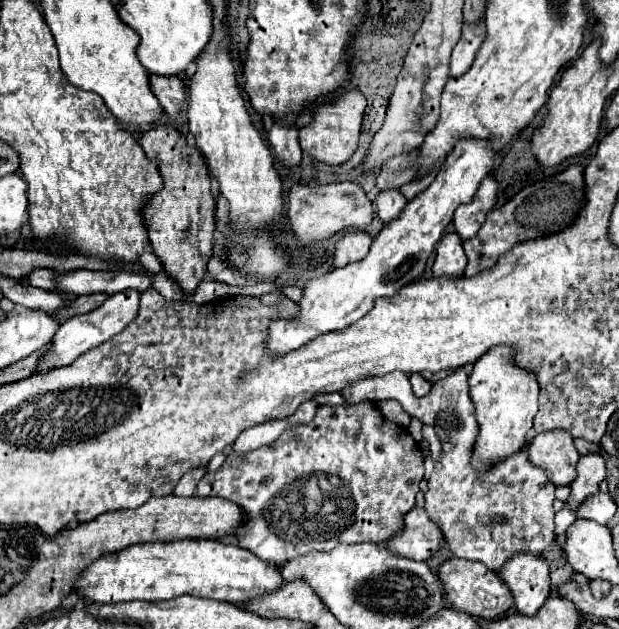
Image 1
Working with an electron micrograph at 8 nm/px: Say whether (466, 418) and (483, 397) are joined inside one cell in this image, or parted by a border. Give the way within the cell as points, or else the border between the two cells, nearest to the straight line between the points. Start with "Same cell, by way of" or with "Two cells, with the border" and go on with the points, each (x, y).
Two cells, with the border (469, 376), (469, 392), (475, 405), (476, 419), (479, 423), (479, 435), (476, 439), (472, 463), (477, 470), (485, 470)

